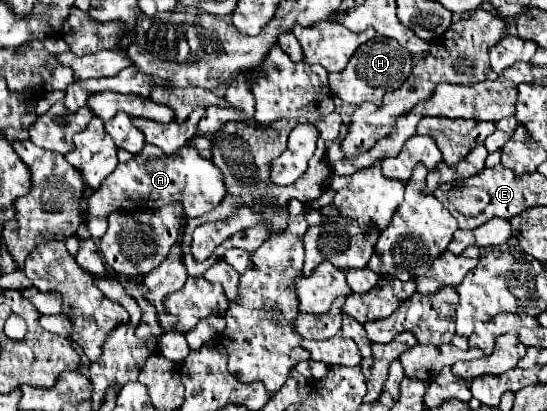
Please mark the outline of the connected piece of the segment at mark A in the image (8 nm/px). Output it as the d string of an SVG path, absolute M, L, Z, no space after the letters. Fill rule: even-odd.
M146 145L138 157L132 157L126 165L118 165L110 173L108 181L100 185L88 197L88 229L94 239L100 239L106 229L106 217L112 211L148 211L158 209L160 205L178 203L184 207L188 217L200 217L210 213L226 197L226 187L222 181L222 171L208 159L200 157L194 147L184 147L176 157L164 157L154 145Z

